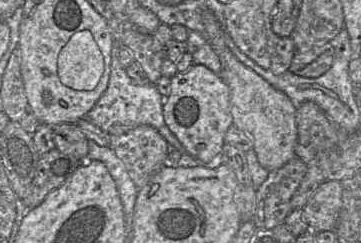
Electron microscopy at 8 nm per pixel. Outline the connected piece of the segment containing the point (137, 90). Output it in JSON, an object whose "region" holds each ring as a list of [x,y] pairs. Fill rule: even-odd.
{"region":[[[114,40],[111,50],[111,70],[107,89],[93,108],[88,112],[86,117],[83,118],[87,118],[87,120],[109,135],[120,135],[139,125],[152,126],[158,130],[170,146],[174,147],[181,153],[179,166],[204,167],[205,163],[190,156],[166,125],[163,117],[164,98],[159,93],[156,84],[150,82],[137,84],[128,76],[126,68],[124,68],[119,61],[120,48],[121,44],[119,41]]]}

